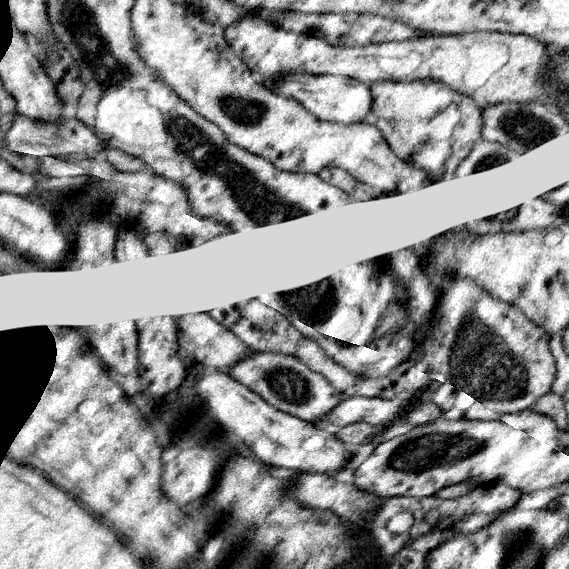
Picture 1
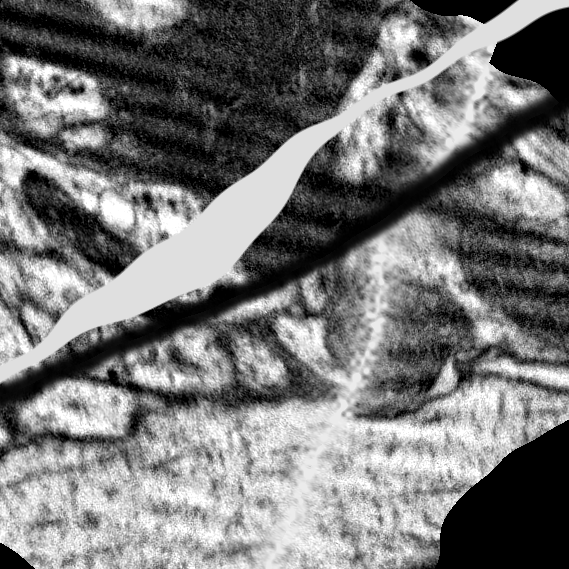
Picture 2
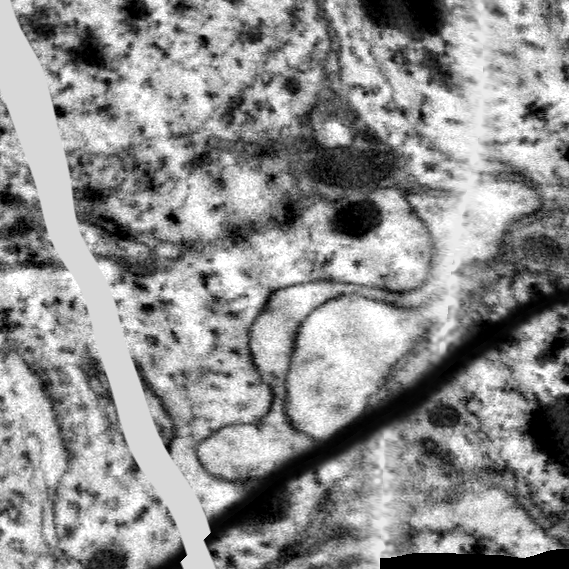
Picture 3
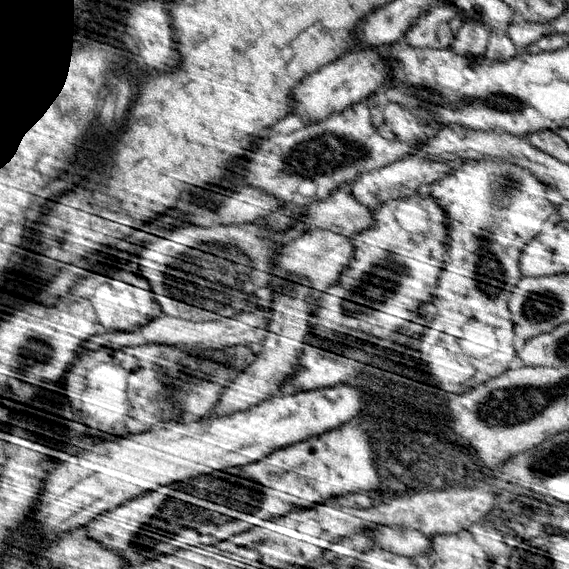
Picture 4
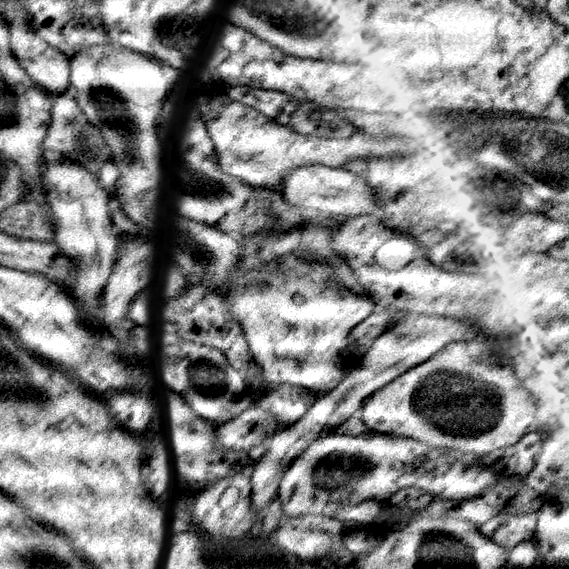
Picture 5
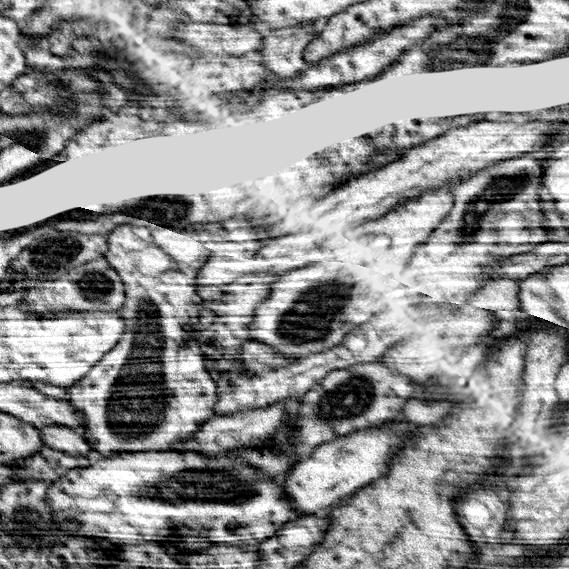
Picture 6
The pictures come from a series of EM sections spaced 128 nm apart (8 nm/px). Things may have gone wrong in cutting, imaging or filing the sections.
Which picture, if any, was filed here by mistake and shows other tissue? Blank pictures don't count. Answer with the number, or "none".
3

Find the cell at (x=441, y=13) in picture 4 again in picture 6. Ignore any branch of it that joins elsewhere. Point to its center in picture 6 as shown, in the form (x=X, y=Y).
(x=234, y=566)

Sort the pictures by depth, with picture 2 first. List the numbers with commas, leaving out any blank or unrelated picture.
2, 4, 6, 1, 5

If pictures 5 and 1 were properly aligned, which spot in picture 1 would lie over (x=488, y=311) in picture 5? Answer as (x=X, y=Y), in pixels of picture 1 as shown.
(x=510, y=271)

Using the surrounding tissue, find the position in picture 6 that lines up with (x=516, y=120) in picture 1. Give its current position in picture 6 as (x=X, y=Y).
(x=70, y=238)

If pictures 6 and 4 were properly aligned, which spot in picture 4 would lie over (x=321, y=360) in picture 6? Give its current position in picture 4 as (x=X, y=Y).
(x=312, y=210)

